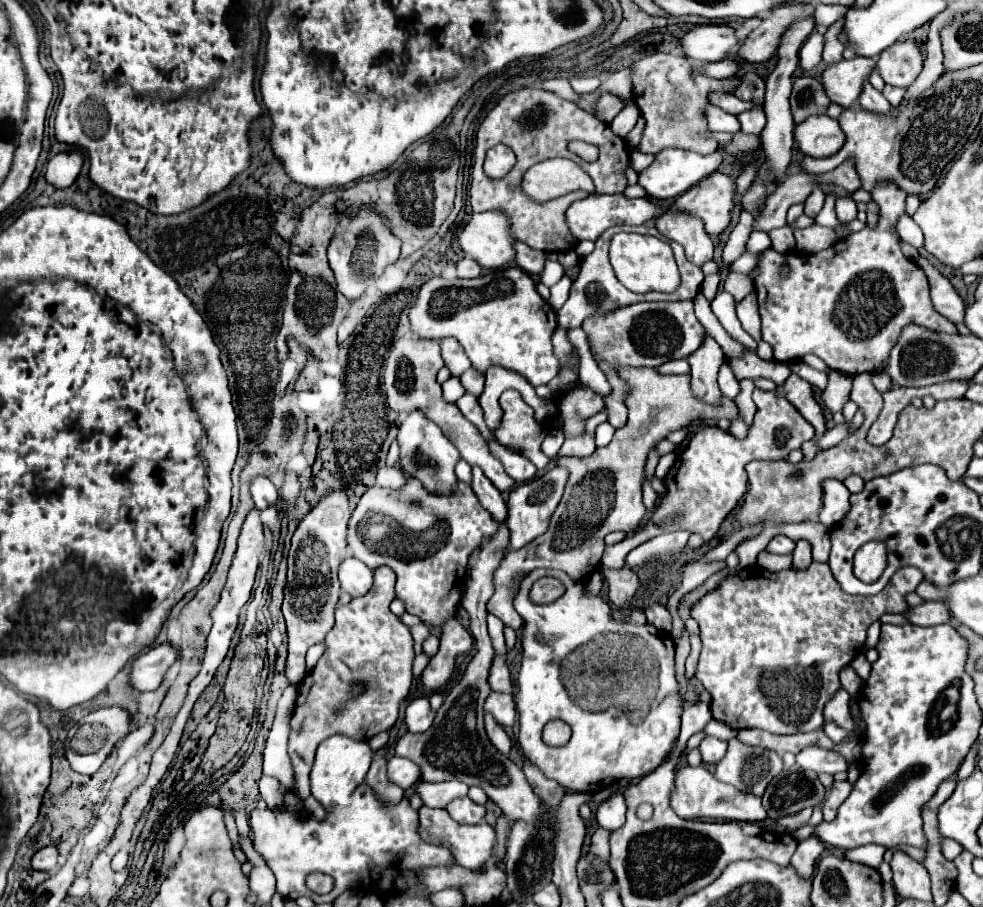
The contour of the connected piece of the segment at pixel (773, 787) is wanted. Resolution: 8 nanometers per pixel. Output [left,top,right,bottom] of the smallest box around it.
[762,765,828,819]

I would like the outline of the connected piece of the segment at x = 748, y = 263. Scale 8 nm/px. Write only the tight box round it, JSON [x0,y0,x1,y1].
[730,253,760,275]

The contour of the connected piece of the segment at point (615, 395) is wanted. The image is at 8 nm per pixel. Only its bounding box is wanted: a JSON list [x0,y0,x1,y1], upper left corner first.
[594,355,628,429]

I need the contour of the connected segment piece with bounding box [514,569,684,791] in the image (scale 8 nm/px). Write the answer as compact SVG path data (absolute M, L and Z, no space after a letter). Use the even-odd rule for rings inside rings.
M536 569L528 573L520 585L518 597L514 599L514 607L524 617L524 659L518 673L518 691L514 695L520 717L518 743L522 753L534 765L538 765L546 777L560 781L560 785L564 785L568 791L596 791L596 787L602 783L612 783L618 779L640 779L666 761L680 733L680 715L684 711L674 667L674 639L670 637L664 643L658 629L648 623L626 625L614 621L610 617L612 609L608 603L600 595L586 595L584 583L572 581L564 571ZM546 575L560 579L566 591L548 605L536 605L528 599L528 593L532 583ZM600 633L636 633L636 637L644 637L644 641L656 649L656 691L650 699L650 711L646 711L646 715L636 725L630 723L624 711L616 713L616 709L606 709L604 713L592 713L580 709L568 697L560 681L560 661L564 661L572 649L592 641L592 637L600 637ZM552 719L562 719L572 727L572 737L564 747L546 747L542 741L542 729Z

